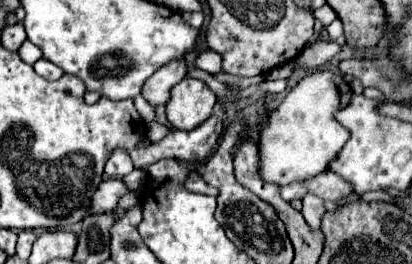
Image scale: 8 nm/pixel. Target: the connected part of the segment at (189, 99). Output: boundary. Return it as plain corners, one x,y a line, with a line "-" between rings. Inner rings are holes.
183,78
171,88
167,102
167,118
173,128
189,130
205,122
215,106
217,98
213,90
195,78

